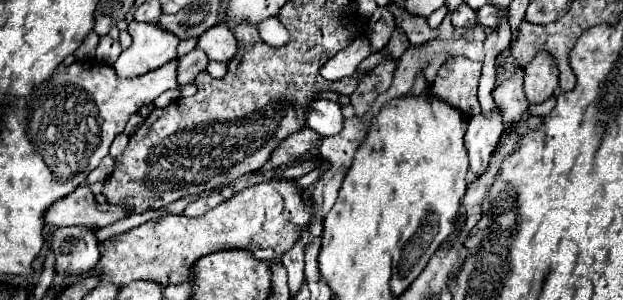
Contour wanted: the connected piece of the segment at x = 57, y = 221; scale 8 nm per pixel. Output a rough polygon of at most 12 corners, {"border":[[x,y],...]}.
{"border":[[79,186],[43,214],[45,226],[105,228],[129,212]]}

